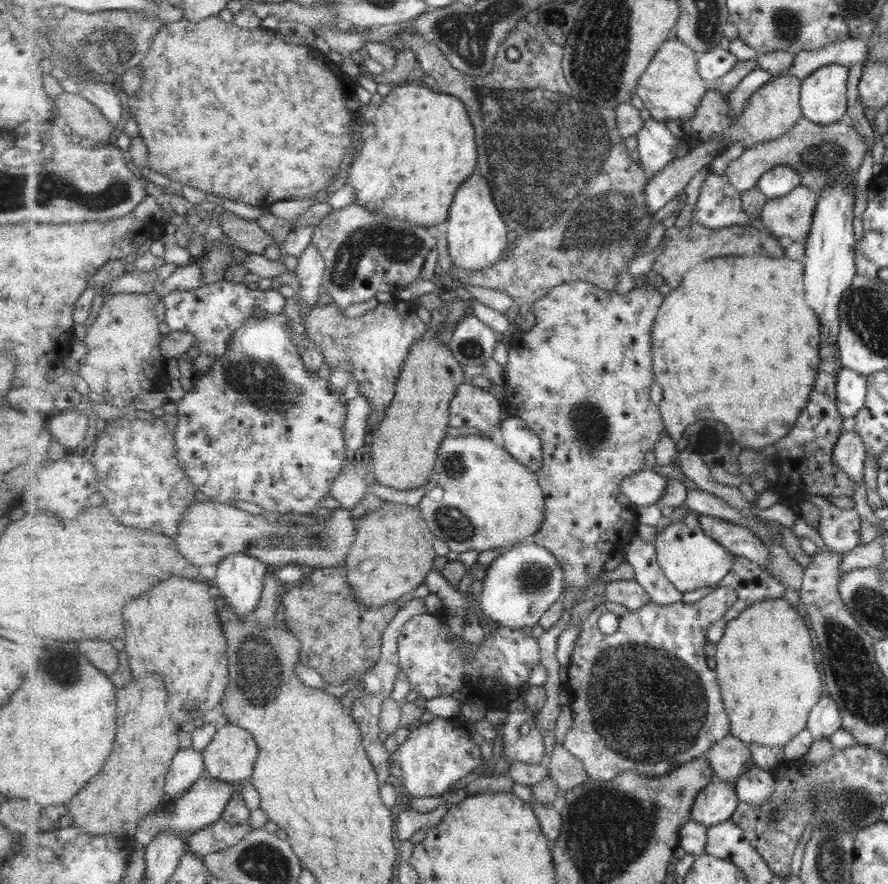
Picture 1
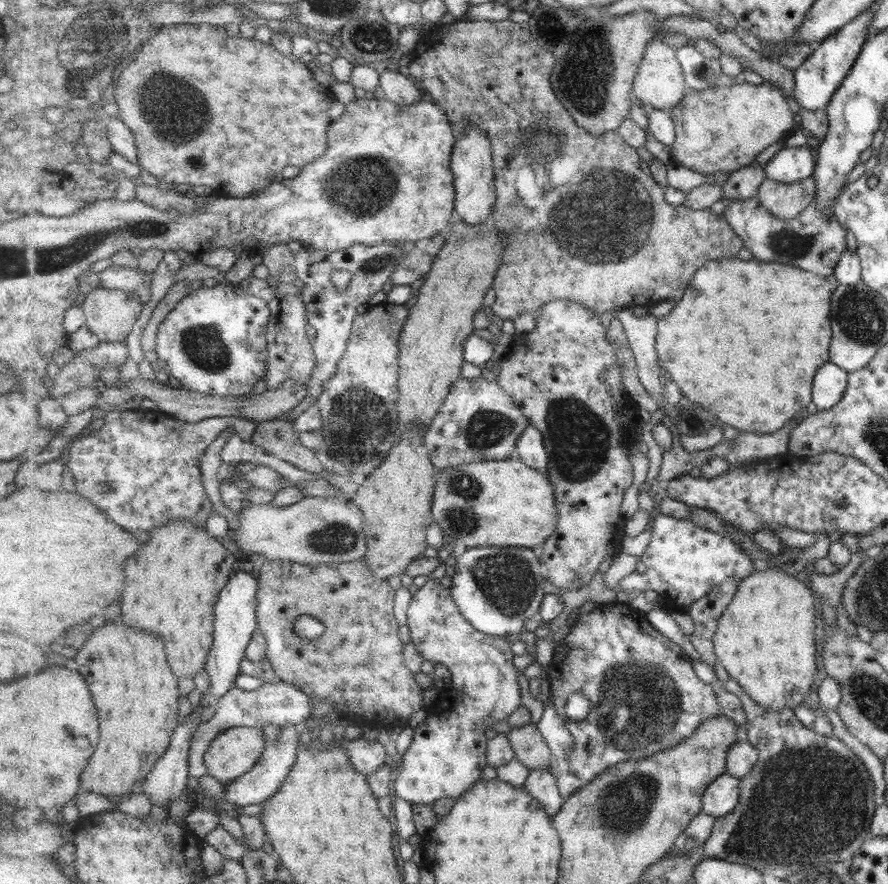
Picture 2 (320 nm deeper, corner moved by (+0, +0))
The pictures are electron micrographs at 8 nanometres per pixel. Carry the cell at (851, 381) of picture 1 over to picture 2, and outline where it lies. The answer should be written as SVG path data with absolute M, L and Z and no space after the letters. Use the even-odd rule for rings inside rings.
M827 362L817 370L812 390L813 404L817 410L829 410L841 400L847 386L847 372Z

